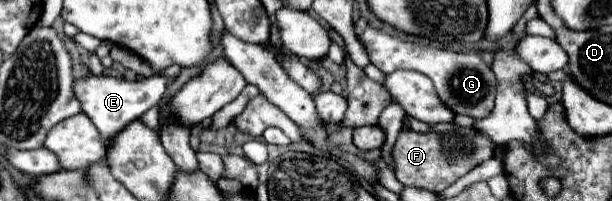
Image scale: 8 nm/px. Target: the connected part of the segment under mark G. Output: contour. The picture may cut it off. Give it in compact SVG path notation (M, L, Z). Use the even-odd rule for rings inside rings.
M367 25L365 31L357 39L365 47L369 61L375 67L379 69L419 69L423 75L427 75L433 81L441 101L455 115L469 115L473 119L483 119L493 111L497 79L493 75L493 69L483 61L479 53L457 53L457 51L447 51L447 49L403 41L401 37L387 35L385 31L375 29L373 25Z

